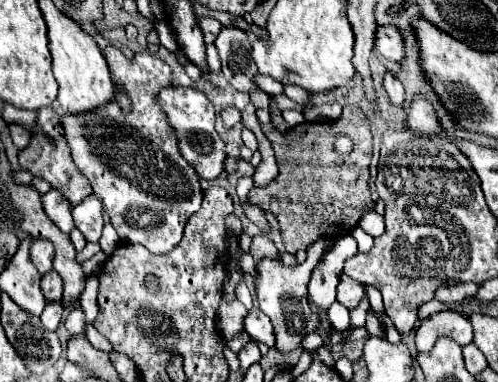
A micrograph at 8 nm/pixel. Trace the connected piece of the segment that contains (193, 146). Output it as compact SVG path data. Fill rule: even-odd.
M171 84L167 88L161 88L161 92L157 96L157 104L167 114L169 126L173 128L173 132L177 136L177 146L179 146L181 156L195 168L195 172L201 178L207 178L207 180L217 178L221 174L223 162L225 162L225 144L219 138L219 134L215 132L215 110L213 110L213 104L209 102L209 98L195 88Z

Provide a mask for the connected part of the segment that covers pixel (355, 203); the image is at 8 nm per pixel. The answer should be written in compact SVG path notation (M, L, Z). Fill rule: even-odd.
M343 106L343 114L333 122L303 122L287 132L279 132L273 124L261 126L269 138L275 154L279 174L265 186L253 186L249 200L263 210L275 214L283 236L285 250L295 254L295 248L307 248L319 238L339 238L351 232L359 218L373 208L369 192L369 160L371 160L371 132L369 122L359 106ZM337 132L349 132L355 142L351 154L337 154L333 138Z

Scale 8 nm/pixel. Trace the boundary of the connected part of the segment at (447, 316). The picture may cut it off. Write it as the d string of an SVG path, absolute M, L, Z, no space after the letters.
M443 310L433 314L429 320L423 320L417 330L417 350L427 352L433 348L437 336L449 336L459 346L465 346L473 340L473 328L467 318L453 310Z

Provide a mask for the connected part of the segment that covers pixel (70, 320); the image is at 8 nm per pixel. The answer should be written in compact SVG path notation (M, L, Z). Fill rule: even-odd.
M73 308L73 310L71 310L71 314L69 314L67 320L65 320L65 328L67 328L71 334L83 332L83 328L85 328L85 316L83 316L83 310L81 310L81 308Z

